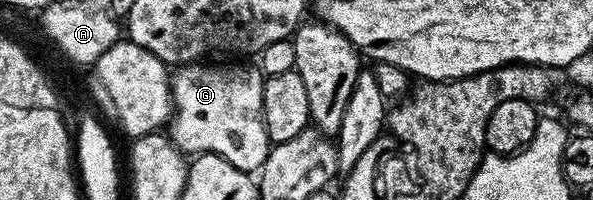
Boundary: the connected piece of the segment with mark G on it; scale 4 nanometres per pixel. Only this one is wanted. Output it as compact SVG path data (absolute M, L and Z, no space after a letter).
M246 62L184 64L171 75L170 90L173 116L168 123L168 135L181 152L211 152L225 160L235 161L241 172L254 174L261 169L272 147L264 122L261 68L249 68Z

